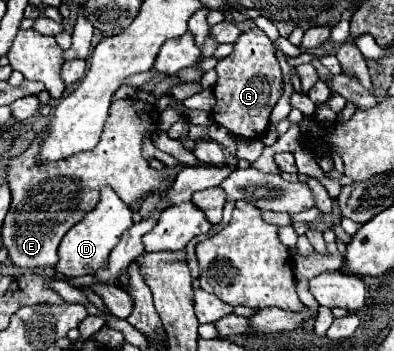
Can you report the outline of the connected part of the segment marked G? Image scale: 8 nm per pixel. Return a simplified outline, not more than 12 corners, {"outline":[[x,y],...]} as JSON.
{"outline":[[242,32],[218,62],[214,122],[260,138],[282,96],[274,44]]}

